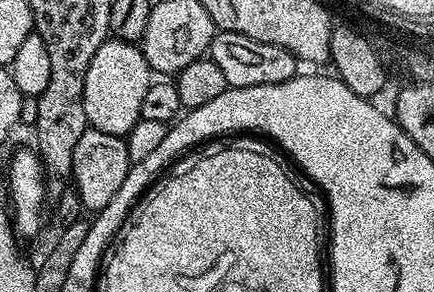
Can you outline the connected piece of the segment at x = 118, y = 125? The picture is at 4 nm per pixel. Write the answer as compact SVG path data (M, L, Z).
M112 37L99 45L99 53L91 57L91 65L87 65L87 77L83 81L83 109L86 124L99 133L128 136L130 129L142 118L143 96L147 94L151 82L151 72L143 57L140 46L135 43L124 43L121 39Z

